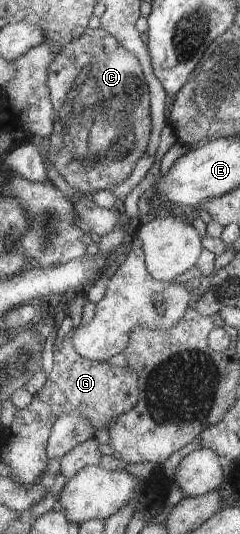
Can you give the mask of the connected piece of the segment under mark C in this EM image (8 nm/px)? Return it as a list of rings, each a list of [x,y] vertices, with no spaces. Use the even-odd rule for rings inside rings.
[[[90,28],[80,36],[77,40],[71,41],[60,48],[59,55],[49,65],[49,90],[50,97],[53,102],[53,132],[49,135],[50,148],[49,148],[49,160],[54,164],[54,167],[60,172],[60,175],[76,190],[81,193],[85,193],[86,196],[92,196],[98,191],[104,191],[105,189],[113,190],[118,187],[123,181],[126,181],[130,177],[130,173],[134,171],[134,165],[136,161],[142,157],[142,153],[147,151],[146,145],[148,145],[148,139],[150,139],[150,131],[152,131],[152,121],[150,121],[150,101],[148,101],[148,87],[144,83],[144,76],[142,75],[143,67],[138,57],[134,53],[130,53],[129,50],[122,46],[117,38],[110,32],[102,29]]]

